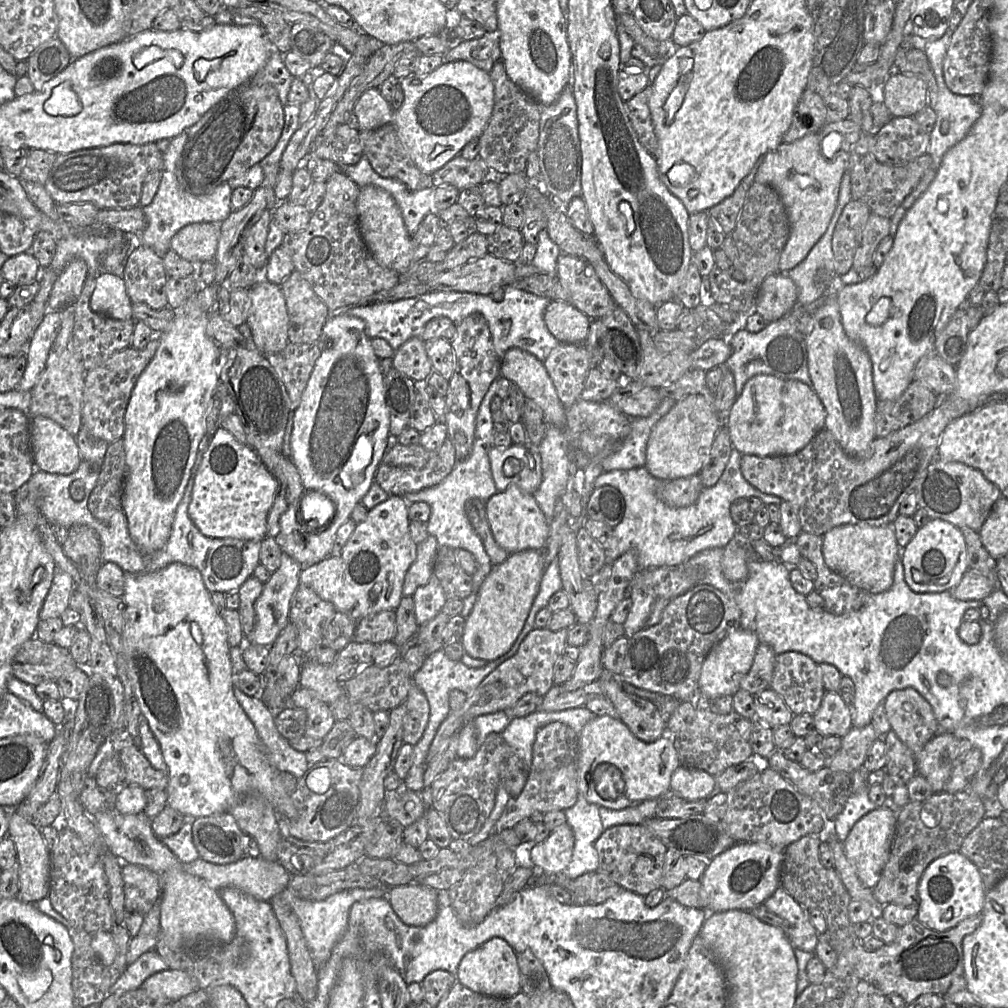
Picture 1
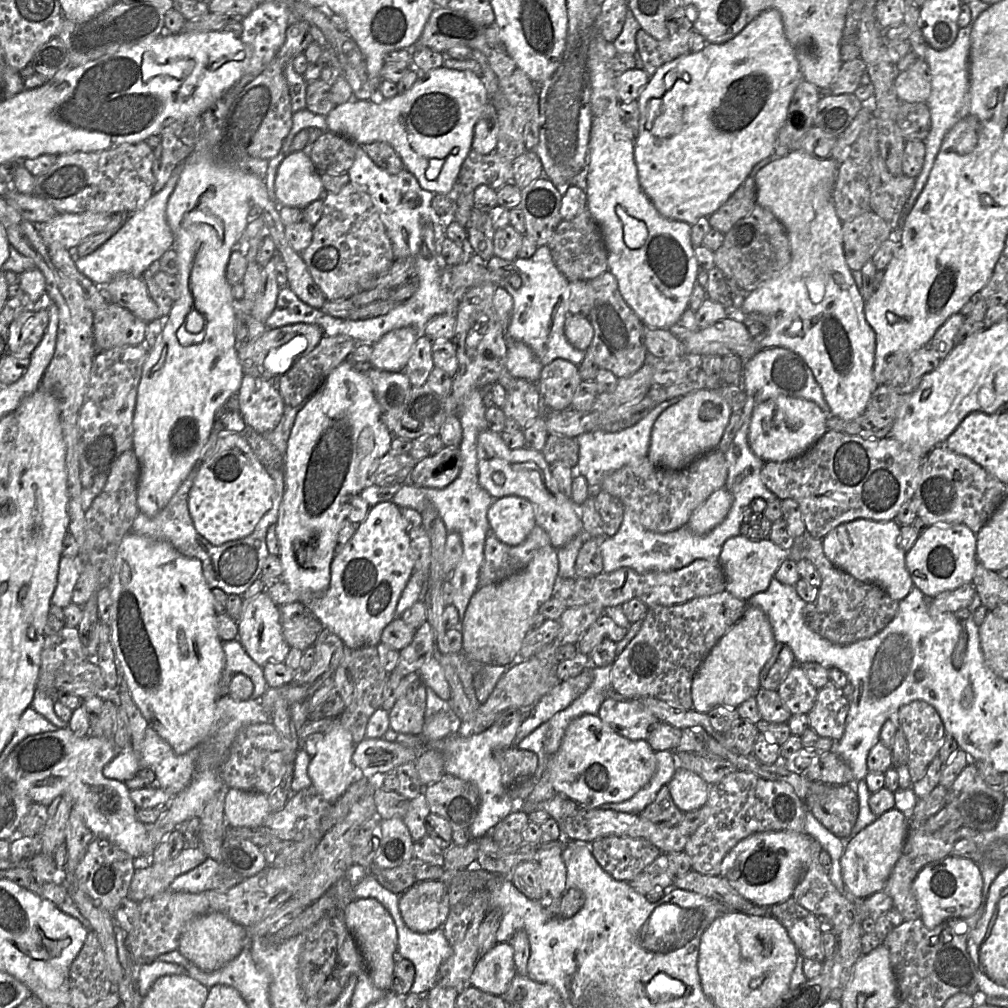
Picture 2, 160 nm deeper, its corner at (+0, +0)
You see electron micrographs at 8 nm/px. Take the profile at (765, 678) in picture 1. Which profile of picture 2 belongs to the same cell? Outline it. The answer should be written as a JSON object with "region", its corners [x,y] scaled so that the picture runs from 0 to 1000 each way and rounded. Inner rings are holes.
{"region":[[[770,637],[766,649],[754,667],[754,682],[771,685],[790,659],[786,644],[775,637]]]}

